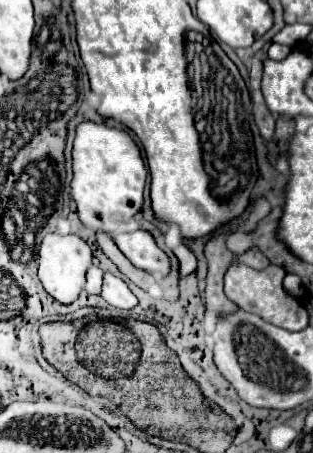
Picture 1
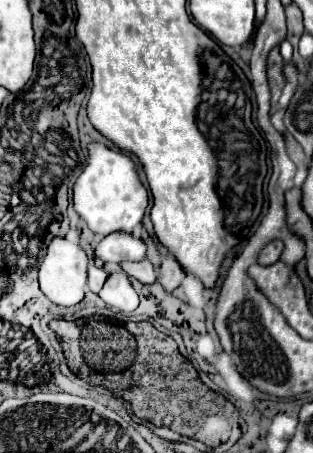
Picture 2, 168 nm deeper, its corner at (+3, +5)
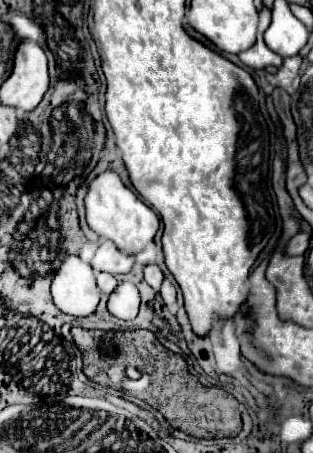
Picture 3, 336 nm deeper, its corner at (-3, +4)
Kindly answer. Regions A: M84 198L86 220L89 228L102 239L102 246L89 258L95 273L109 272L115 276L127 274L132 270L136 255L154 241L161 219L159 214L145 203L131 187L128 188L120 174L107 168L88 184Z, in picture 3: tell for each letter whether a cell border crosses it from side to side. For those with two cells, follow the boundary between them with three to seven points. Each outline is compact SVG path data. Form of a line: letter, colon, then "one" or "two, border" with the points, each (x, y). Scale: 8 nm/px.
A: two, border (102, 240), (108, 238), (119, 249), (123, 249), (135, 256)

